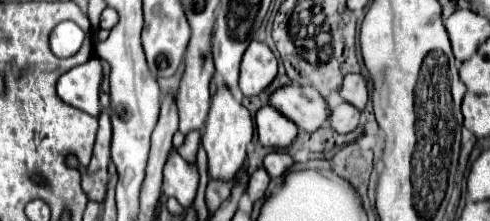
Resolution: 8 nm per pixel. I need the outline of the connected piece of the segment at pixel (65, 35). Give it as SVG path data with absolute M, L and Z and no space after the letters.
M63 21L61 25L57 25L51 33L51 43L49 47L53 49L53 53L61 59L67 59L74 55L82 46L85 40L85 32L72 21Z

